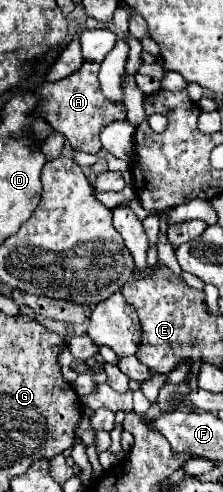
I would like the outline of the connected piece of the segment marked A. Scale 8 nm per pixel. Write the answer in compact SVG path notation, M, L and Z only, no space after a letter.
M84 61L84 65L72 73L68 79L56 83L44 83L38 89L40 103L34 109L34 117L44 119L54 131L64 133L72 149L84 153L98 153L102 149L100 143L100 127L104 123L112 123L116 119L124 119L124 105L114 105L104 99L98 83L98 63Z

